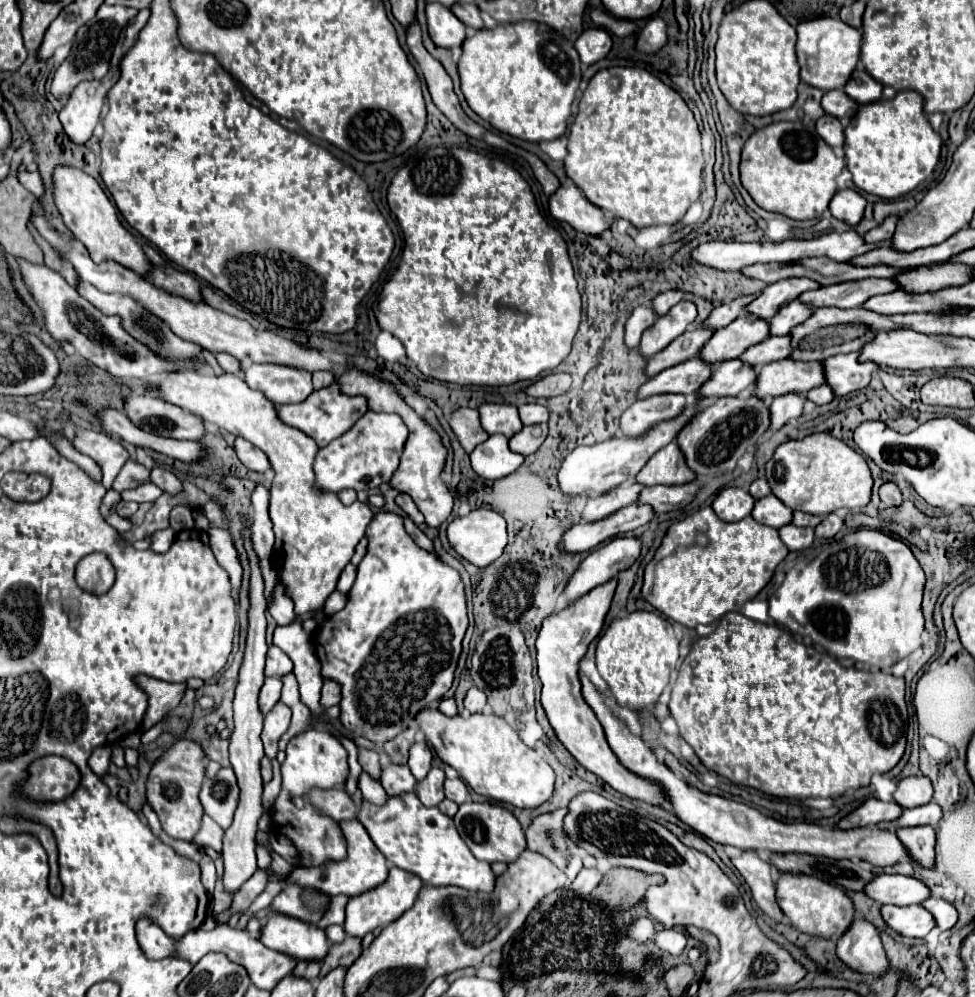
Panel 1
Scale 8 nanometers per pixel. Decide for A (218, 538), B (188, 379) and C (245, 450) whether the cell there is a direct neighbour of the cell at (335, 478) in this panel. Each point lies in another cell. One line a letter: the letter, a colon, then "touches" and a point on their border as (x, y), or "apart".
A: apart
B: touches (314, 477)
C: apart

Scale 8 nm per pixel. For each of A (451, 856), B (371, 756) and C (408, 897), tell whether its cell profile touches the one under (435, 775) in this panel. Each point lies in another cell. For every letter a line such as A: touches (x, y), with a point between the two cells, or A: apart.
A: touches (421, 801)
B: apart
C: apart

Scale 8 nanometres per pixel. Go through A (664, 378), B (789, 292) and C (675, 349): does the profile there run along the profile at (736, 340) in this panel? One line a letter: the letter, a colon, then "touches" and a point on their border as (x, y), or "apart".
A: touches (705, 361)
B: touches (754, 315)
C: touches (705, 343)

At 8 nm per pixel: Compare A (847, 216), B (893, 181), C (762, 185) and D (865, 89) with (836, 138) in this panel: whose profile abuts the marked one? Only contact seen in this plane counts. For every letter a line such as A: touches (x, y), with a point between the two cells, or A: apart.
A: apart
B: touches (844, 137)
C: touches (821, 137)
D: apart

